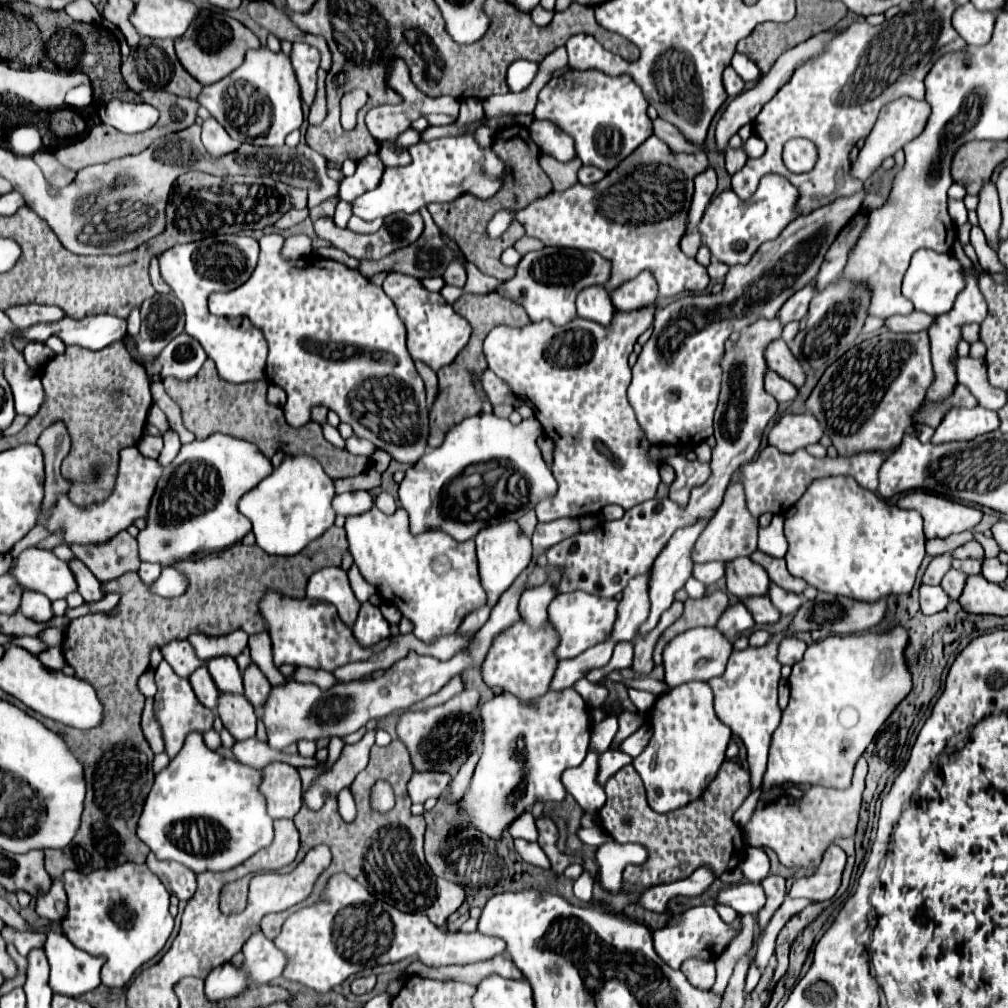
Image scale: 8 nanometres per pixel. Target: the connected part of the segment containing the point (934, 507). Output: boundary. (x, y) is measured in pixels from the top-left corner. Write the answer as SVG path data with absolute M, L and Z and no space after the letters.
M910 492L898 500L898 508L918 510L924 518L924 534L928 540L932 538L948 538L952 534L960 534L966 530L974 530L982 520L982 512L972 506L964 506L958 502L950 502L946 498L926 494L926 492Z

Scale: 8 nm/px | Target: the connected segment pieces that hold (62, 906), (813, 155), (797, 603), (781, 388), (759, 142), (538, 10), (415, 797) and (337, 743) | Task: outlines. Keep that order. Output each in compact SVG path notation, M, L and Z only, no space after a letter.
M54 880L46 896L40 896L36 902L36 912L48 920L62 920L66 916L66 890L62 880Z
M794 138L784 144L782 160L790 172L810 172L817 161L817 149L806 138Z
M776 584L770 586L768 598L772 600L772 604L774 604L782 614L788 614L788 616L794 616L794 612L798 612L798 608L806 602L804 596L798 596L798 594L794 594L794 592L786 592L786 590L782 590L782 588L776 586Z
M772 370L766 374L766 392L770 392L778 402L794 402L798 396L798 390Z
M750 136L750 138L744 142L744 148L746 148L746 154L748 154L750 158L760 158L760 156L764 154L764 150L766 150L766 144L764 144L764 140L758 138L758 136Z
M536 6L536 8L530 12L530 16L532 16L532 20L534 20L538 26L548 26L550 20L552 20L552 16L554 16L554 12L548 12L548 10L544 10L542 6Z
M414 772L408 782L408 794L414 804L424 804L428 798L440 798L450 782L452 782L450 774Z
M332 738L332 740L330 740L330 746L328 746L330 754L328 754L328 762L326 762L328 766L332 766L332 764L338 760L338 756L340 756L342 748L344 748L344 742L342 742L340 738Z

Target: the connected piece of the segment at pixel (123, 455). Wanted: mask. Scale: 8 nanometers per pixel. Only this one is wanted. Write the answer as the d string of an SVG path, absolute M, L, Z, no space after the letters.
M124 448L120 452L116 486L106 500L78 508L68 498L68 494L62 494L56 500L56 504L50 508L48 514L44 514L40 510L40 516L38 516L36 524L44 526L50 534L60 532L62 534L62 544L66 544L66 546L72 546L72 544L80 544L80 546L106 544L106 542L112 540L112 536L126 530L136 518L146 516L148 506L150 506L150 498L154 494L154 488L156 488L156 482L158 482L160 474L162 474L162 468L156 460L150 460L150 458L142 456L138 452L138 448Z

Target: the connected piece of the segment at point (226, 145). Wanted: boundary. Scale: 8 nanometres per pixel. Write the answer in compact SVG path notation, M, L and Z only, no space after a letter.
M208 118L204 124L202 124L202 144L206 146L206 150L212 154L212 156L222 156L222 154L228 154L228 152L234 152L238 150L240 142L232 140L228 136L228 132L218 124L218 120L214 118Z

